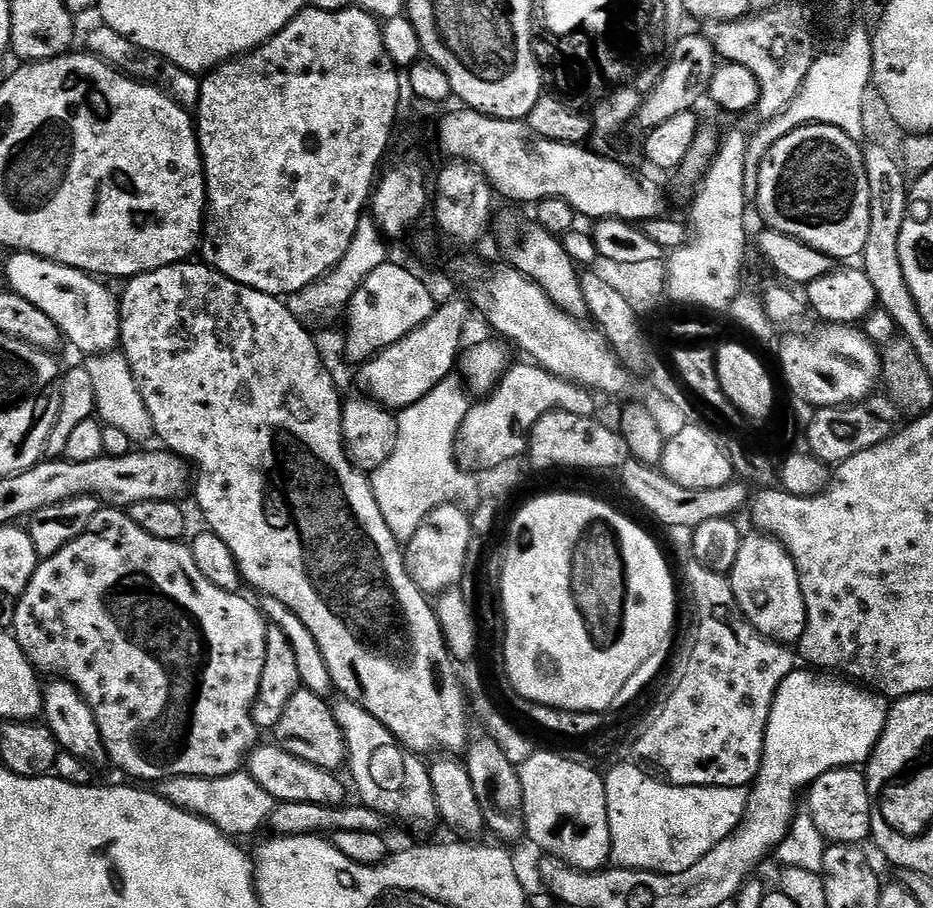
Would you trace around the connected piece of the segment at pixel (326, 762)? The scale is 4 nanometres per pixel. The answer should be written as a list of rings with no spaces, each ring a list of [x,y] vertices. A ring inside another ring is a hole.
[[[303,686],[297,688],[290,702],[286,702],[286,710],[282,710],[282,718],[278,718],[274,735],[279,747],[319,768],[336,770],[339,764],[341,767],[345,763],[348,755],[344,730],[334,718],[332,704],[325,697],[314,694]]]

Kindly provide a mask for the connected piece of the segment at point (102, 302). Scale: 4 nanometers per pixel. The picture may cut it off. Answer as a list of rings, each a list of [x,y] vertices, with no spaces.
[[[13,251],[4,268],[8,279],[7,287],[17,292],[26,302],[30,302],[46,318],[50,318],[60,331],[65,341],[69,340],[80,352],[87,354],[108,354],[122,340],[122,317],[120,300],[107,288],[107,283],[97,277],[71,268],[65,264],[56,264],[33,252]]]

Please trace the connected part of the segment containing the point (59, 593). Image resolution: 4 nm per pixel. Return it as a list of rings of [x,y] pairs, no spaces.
[[[104,506],[98,514],[94,514],[87,532],[58,550],[58,554],[41,559],[34,578],[30,578],[30,586],[26,586],[26,590],[16,600],[11,631],[18,646],[22,646],[28,655],[28,661],[37,669],[45,668],[52,672],[48,674],[67,680],[79,690],[84,701],[92,707],[107,759],[112,759],[122,771],[137,776],[140,782],[155,782],[171,776],[218,778],[241,771],[248,753],[257,743],[258,729],[252,720],[252,704],[262,682],[262,666],[266,666],[266,634],[270,625],[256,609],[255,603],[242,595],[239,591],[220,589],[203,577],[187,543],[154,538],[154,534],[146,534],[142,526],[135,524],[127,511],[116,506]]]

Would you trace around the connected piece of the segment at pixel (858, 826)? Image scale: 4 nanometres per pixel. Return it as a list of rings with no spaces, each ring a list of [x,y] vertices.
[[[859,767],[830,769],[811,783],[806,795],[807,815],[812,817],[814,826],[818,826],[825,841],[834,844],[860,844],[871,837],[872,799],[868,793],[865,773]]]

